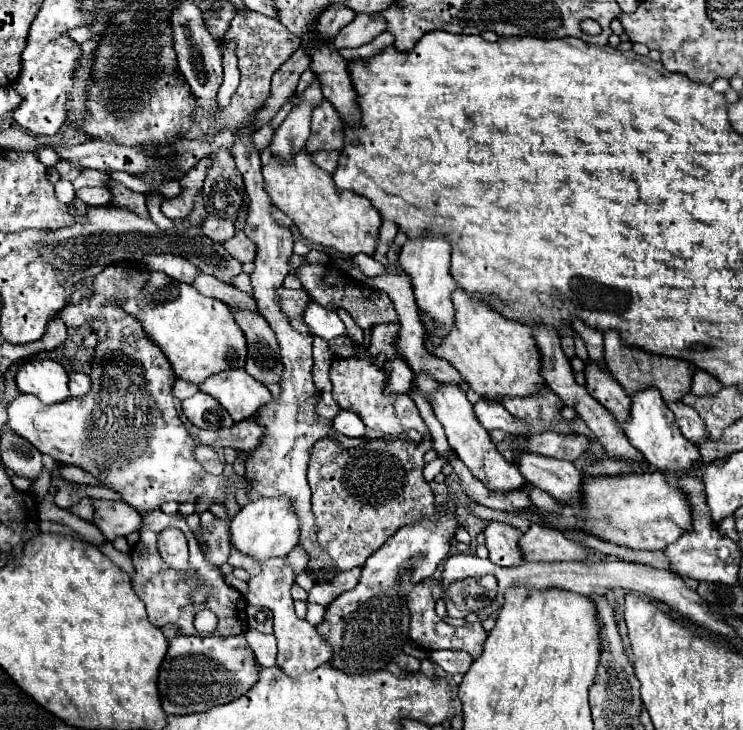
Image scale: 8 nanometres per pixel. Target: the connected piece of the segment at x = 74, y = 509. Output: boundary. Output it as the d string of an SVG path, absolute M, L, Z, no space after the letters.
M85 497L85 499L81 499L79 503L71 505L69 511L71 511L73 515L81 517L81 519L87 521L87 523L93 523L93 511L95 511L95 509L93 509L93 499L91 499L91 497Z

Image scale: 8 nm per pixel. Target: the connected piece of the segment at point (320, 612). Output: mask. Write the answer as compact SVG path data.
M309 605L305 619L307 619L311 625L317 627L317 625L321 625L323 615L325 615L325 607L321 607L321 605Z

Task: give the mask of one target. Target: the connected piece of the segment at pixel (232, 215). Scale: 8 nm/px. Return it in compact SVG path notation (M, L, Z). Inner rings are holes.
M221 149L209 155L211 167L203 185L203 203L207 213L235 221L237 229L245 225L249 197L243 187L241 173L237 171L229 151Z

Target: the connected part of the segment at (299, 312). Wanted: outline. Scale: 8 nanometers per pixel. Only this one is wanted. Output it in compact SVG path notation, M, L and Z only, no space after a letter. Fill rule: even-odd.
M281 287L281 289L279 289L279 299L281 299L281 309L283 309L283 313L289 317L293 329L297 329L297 331L301 331L301 333L311 333L311 331L309 331L309 325L303 321L305 307L309 305L307 293L301 291L301 289L291 291L291 289Z

